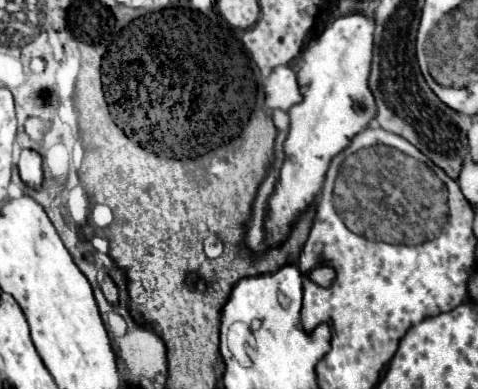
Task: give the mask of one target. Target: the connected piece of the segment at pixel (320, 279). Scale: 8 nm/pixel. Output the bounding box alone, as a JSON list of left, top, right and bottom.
[311,267,335,287]

